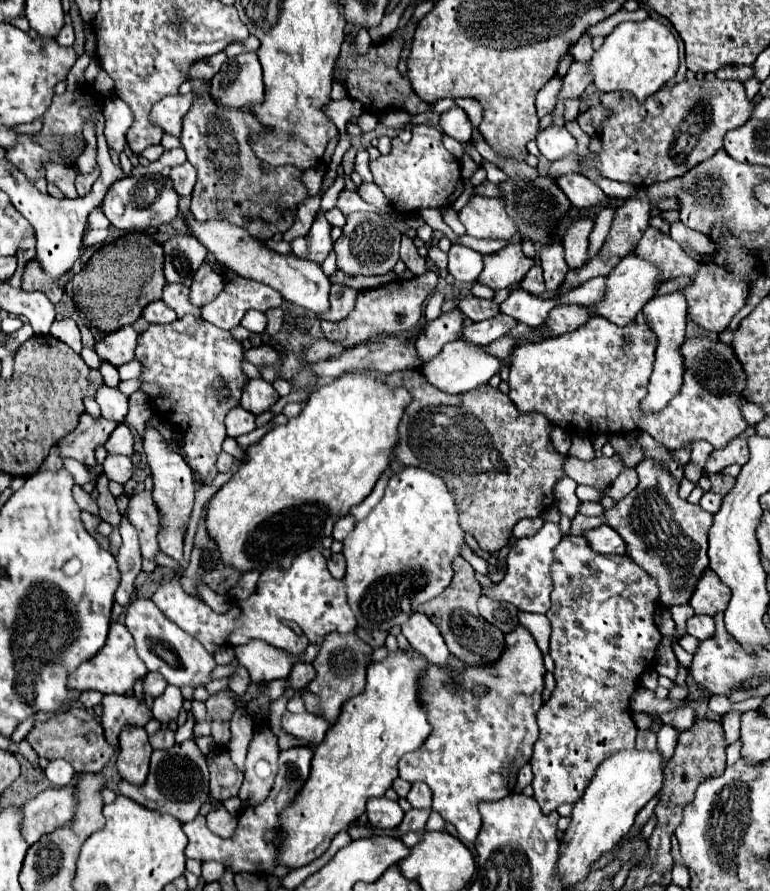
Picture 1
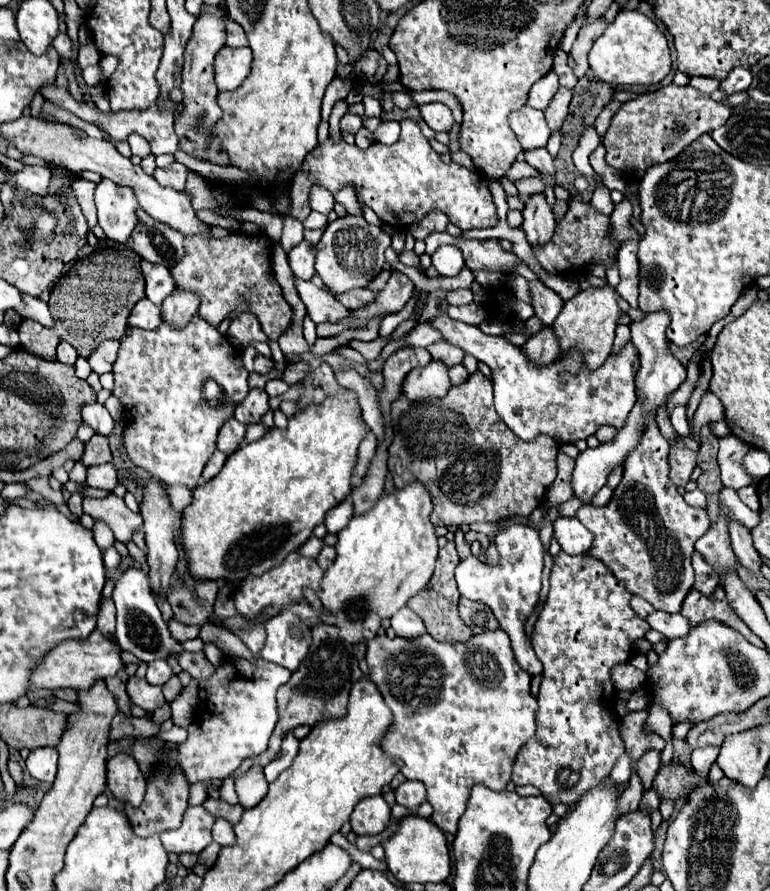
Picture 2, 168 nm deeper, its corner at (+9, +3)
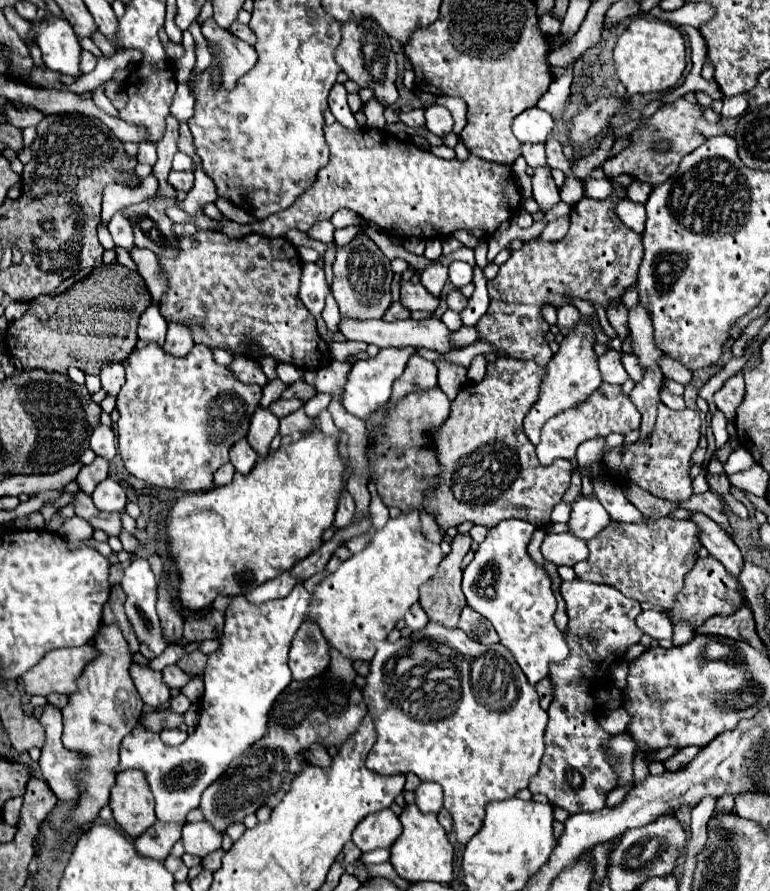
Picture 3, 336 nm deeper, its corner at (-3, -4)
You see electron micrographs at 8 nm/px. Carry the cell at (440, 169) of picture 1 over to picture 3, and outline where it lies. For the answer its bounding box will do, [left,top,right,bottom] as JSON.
[217,123,523,239]

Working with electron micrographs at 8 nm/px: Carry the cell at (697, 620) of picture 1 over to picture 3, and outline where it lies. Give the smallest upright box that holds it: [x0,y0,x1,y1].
[635,611,673,639]

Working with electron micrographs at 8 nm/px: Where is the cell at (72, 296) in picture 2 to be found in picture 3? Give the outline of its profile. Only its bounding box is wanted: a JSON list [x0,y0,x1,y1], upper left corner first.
[5,263,151,375]

